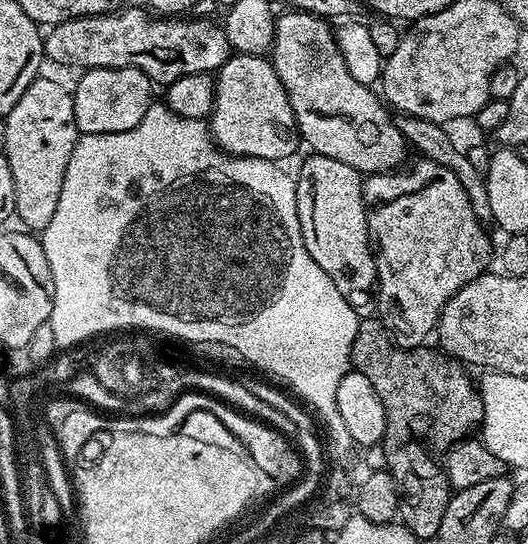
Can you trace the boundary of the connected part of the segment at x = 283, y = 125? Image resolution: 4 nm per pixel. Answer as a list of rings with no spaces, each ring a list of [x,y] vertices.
[[[233,53],[219,68],[214,78],[216,99],[210,115],[210,133],[227,153],[238,154],[242,158],[261,158],[280,162],[288,158],[298,146],[298,131],[290,100],[282,88],[282,80],[274,72],[271,61],[258,54]]]

